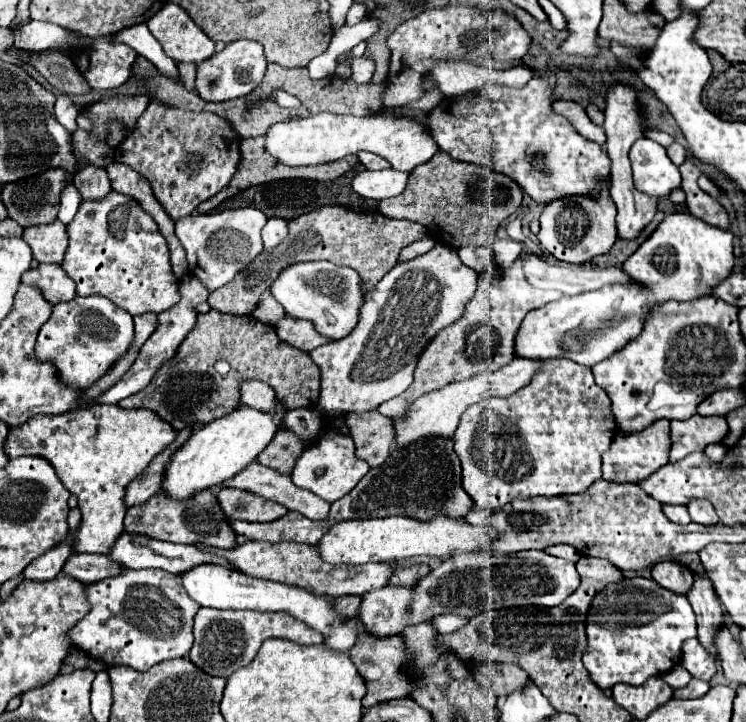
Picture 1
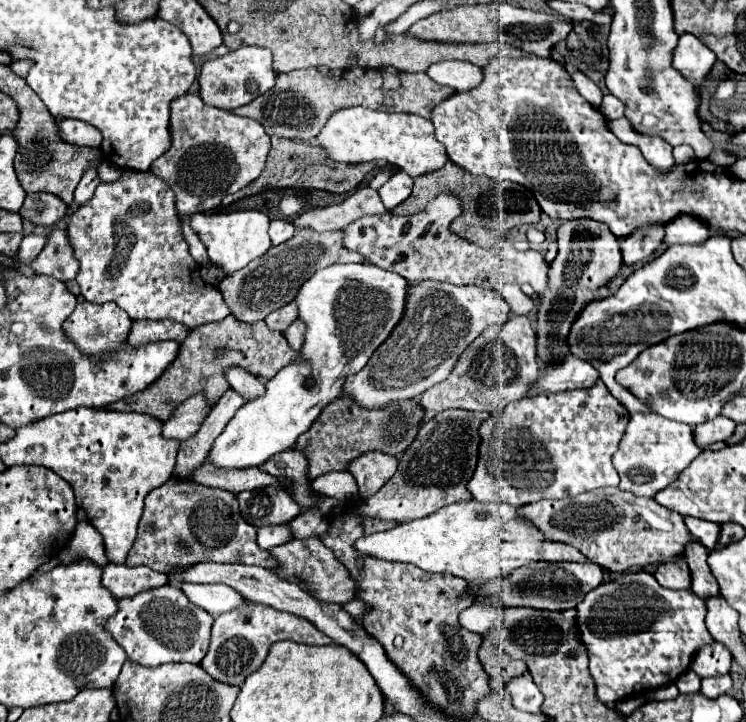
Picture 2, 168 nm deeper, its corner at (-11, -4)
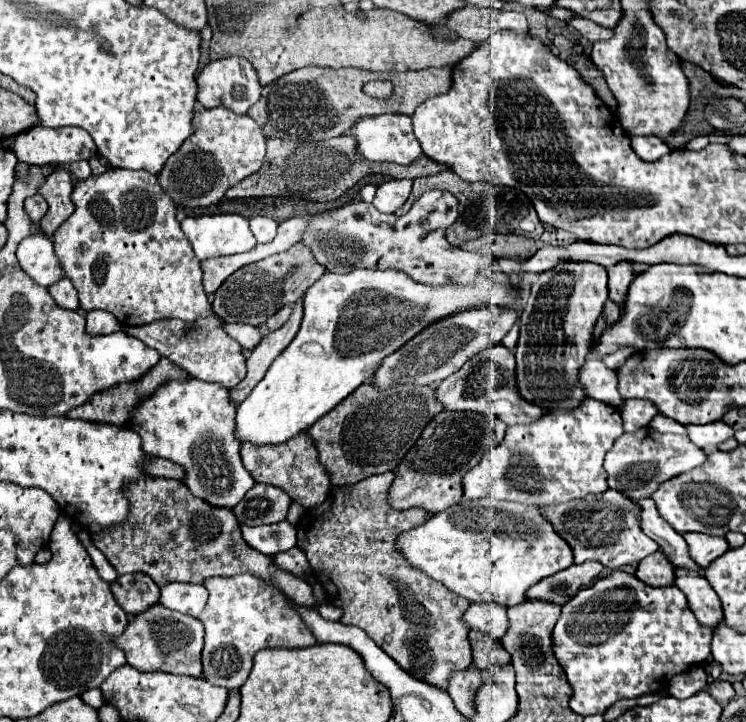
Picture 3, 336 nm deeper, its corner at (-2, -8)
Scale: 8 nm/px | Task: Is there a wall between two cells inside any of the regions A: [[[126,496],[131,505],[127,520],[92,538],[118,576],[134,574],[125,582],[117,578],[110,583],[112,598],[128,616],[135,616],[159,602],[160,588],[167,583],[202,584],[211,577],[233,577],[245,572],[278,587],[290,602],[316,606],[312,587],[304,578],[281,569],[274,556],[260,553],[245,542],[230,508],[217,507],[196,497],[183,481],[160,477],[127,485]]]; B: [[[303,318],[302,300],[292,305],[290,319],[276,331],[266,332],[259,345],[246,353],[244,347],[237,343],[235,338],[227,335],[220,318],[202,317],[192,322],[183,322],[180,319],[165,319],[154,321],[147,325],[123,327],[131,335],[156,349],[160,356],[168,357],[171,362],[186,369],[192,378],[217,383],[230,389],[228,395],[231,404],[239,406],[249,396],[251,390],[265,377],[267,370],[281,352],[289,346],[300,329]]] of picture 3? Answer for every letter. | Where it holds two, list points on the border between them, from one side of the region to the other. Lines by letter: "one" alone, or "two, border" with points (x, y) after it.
A: two, border (133, 573), (143, 572), (148, 574), (160, 587)
B: two, border (247, 353), (245, 356), (246, 372), (243, 378), (230, 389)

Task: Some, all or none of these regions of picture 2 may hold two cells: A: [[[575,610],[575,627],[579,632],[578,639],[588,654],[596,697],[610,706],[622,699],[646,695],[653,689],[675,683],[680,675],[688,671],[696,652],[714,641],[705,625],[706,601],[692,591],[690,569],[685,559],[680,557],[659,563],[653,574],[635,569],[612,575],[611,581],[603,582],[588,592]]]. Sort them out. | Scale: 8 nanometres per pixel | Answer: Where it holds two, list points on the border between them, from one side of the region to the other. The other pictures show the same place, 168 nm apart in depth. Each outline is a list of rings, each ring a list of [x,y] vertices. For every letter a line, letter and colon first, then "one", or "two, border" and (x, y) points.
A: two, border (654, 574), (654, 577), (664, 587), (671, 589), (690, 588)

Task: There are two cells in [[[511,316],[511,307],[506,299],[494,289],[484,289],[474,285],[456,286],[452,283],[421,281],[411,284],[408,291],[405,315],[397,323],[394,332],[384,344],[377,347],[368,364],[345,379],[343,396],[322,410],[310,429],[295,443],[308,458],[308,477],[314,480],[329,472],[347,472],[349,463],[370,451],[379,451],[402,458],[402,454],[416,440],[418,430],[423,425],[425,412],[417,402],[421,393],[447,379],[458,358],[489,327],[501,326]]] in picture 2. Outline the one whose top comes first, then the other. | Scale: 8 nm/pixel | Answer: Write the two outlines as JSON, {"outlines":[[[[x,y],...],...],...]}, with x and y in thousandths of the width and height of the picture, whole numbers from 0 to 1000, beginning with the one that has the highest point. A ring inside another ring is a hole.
{"outlines":[[[[583,389],[551,393],[542,440],[532,447],[531,456],[515,476],[505,481],[488,511],[462,525],[460,548],[466,548],[472,557],[479,558],[481,564],[488,564],[489,568],[508,566],[523,557],[560,551],[564,544],[602,522],[614,496],[619,493],[629,476],[647,463],[647,458],[655,453],[676,450],[684,438],[684,422],[662,400],[649,400],[635,395],[611,396],[606,392]]],[[[456,548],[432,568],[416,594],[395,614],[413,634],[413,661],[421,665],[441,654],[465,654],[468,641],[496,625],[508,625],[539,634],[539,629],[558,609],[560,596],[567,589],[570,571],[559,551],[523,557],[508,566],[489,568],[479,562],[466,548]]]]}

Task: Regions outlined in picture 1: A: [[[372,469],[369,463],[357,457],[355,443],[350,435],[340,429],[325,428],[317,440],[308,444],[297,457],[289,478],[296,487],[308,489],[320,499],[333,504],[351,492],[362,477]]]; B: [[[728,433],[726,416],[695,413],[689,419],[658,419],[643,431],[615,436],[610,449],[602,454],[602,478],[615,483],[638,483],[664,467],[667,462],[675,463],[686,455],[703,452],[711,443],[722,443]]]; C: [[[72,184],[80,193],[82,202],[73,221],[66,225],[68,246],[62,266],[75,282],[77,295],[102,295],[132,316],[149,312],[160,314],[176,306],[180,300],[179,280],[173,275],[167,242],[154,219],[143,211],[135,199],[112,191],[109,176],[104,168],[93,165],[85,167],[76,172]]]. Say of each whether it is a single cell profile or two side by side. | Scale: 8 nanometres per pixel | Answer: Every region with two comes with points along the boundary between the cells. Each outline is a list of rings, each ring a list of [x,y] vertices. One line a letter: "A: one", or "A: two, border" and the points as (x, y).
A: one
B: two, border (670, 421), (669, 441), (669, 461)
C: two, border (111, 191), (103, 198), (82, 200)

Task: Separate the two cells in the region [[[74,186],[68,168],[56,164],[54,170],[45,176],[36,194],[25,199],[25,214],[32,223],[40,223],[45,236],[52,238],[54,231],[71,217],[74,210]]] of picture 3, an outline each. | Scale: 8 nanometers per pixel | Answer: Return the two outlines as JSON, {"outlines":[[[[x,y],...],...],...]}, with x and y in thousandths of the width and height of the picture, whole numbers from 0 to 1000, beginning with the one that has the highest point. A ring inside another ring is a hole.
{"outlines":[[[[75,227],[72,235],[60,244],[58,255],[50,260],[48,269],[55,270],[64,281],[63,295],[54,306],[54,317],[60,327],[70,330],[72,320],[95,301],[99,291],[99,258],[91,233]]],[[[47,269],[32,278],[32,292],[43,309],[54,309],[64,291],[64,281],[55,270]]]]}

